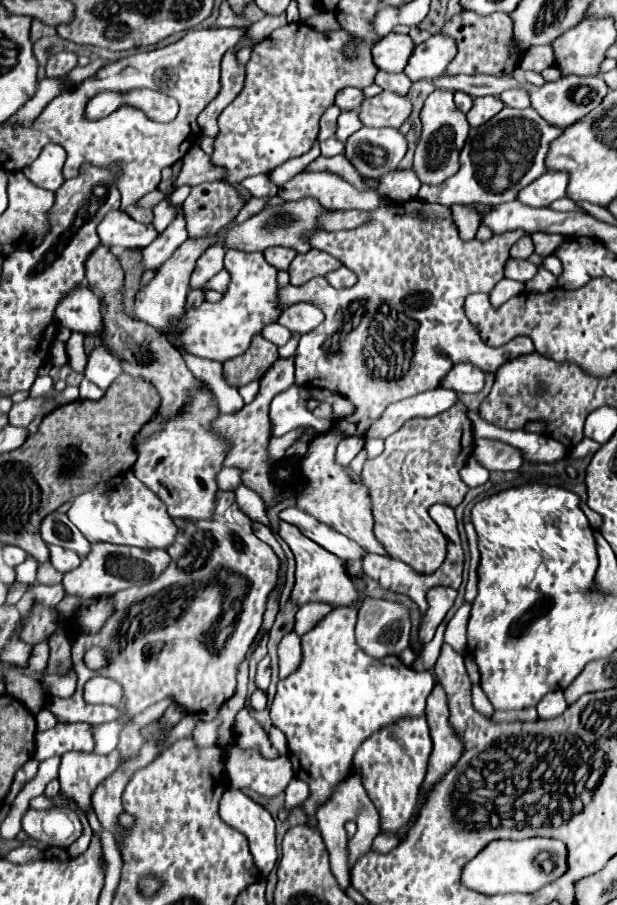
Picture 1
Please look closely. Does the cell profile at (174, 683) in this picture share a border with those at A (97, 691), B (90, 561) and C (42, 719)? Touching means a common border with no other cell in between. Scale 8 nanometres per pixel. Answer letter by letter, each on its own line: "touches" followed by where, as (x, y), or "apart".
A: touches (105, 704)
B: touches (149, 580)
C: touches (51, 713)

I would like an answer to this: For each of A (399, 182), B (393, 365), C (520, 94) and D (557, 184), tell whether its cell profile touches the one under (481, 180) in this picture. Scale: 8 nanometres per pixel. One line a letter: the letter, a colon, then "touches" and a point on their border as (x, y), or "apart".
A: touches (418, 190)
B: touches (433, 202)
C: touches (516, 107)
D: touches (530, 183)

